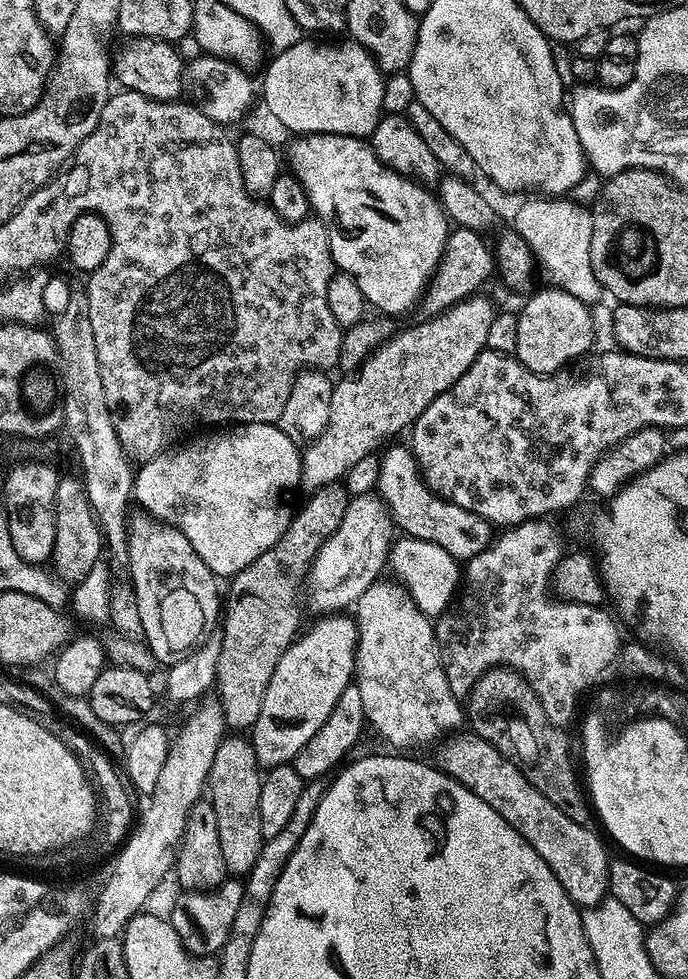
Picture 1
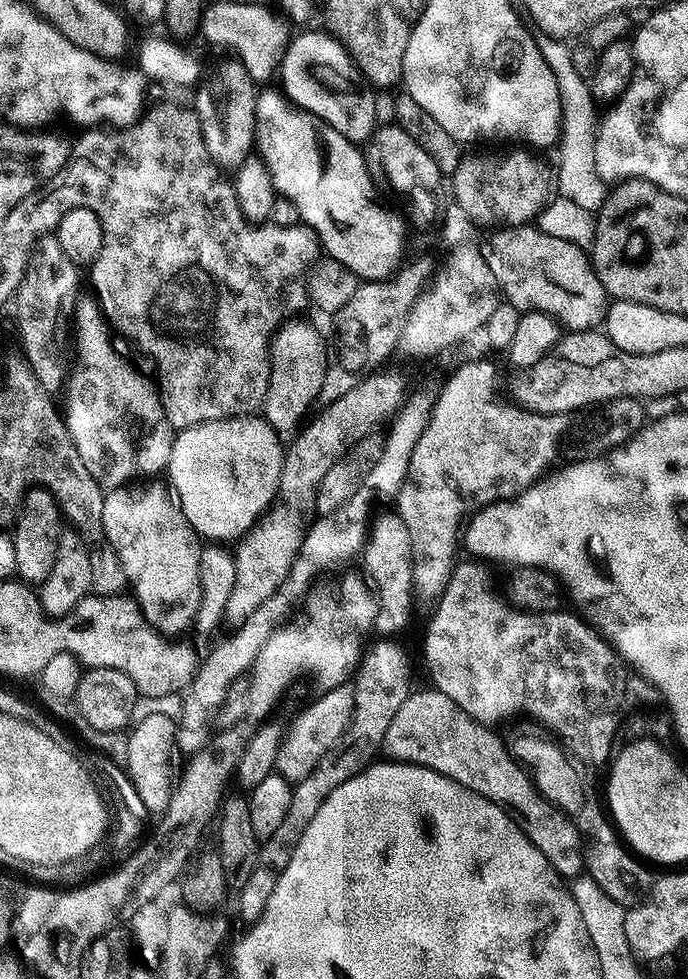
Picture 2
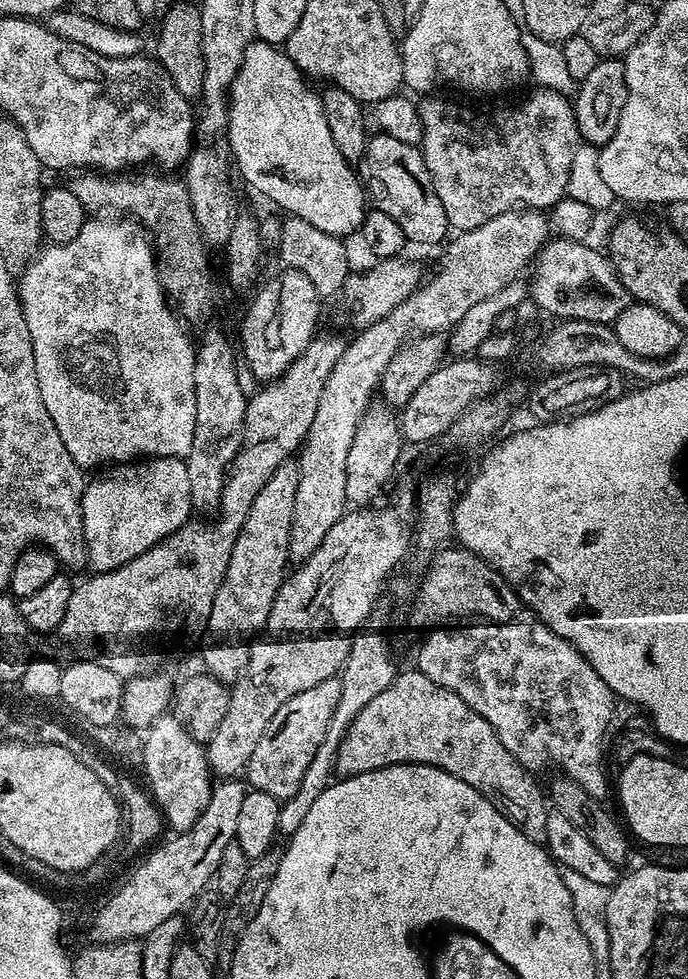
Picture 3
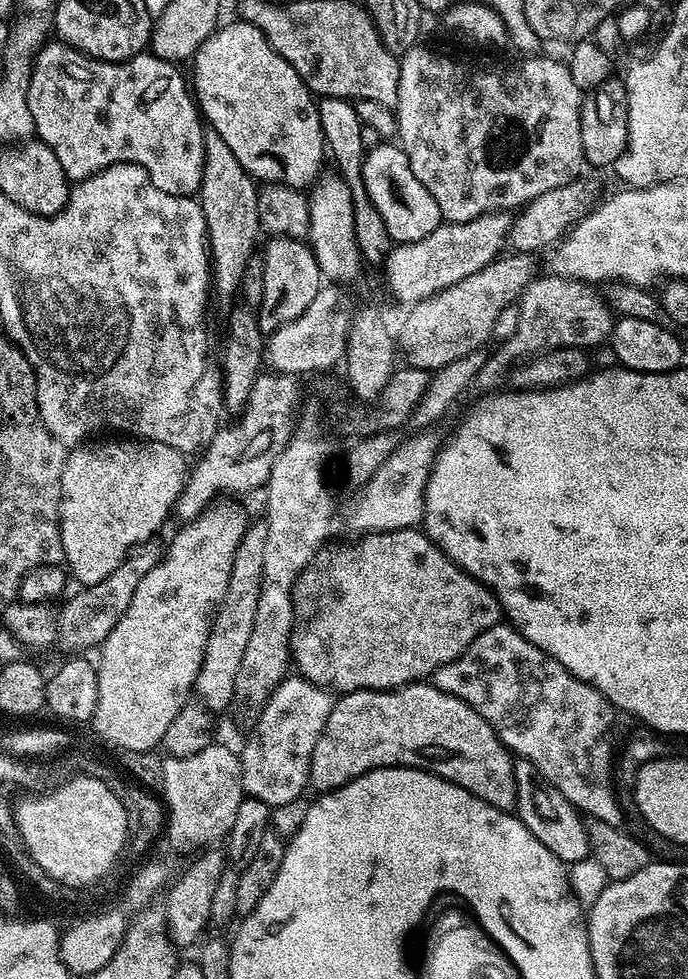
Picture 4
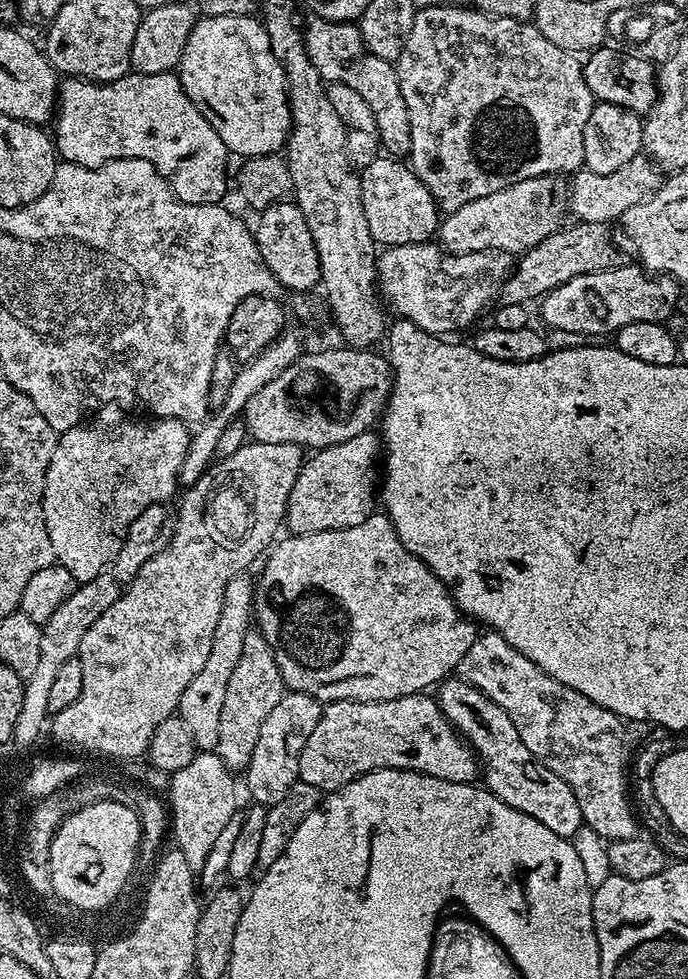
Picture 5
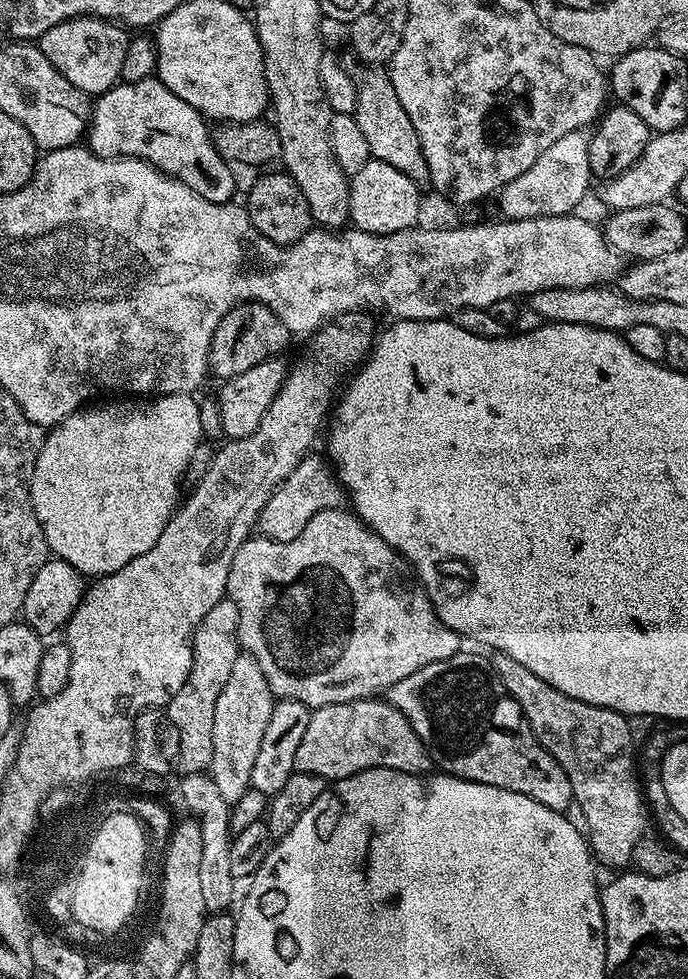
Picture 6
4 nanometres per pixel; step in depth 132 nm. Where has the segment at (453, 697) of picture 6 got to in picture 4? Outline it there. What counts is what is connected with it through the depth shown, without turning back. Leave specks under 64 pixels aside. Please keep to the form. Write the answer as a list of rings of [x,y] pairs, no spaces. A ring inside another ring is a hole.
[[[523,758],[517,759],[514,764],[514,778],[516,779],[516,807],[515,815],[520,817],[521,822],[554,854],[564,865],[573,864],[579,860],[589,859],[588,839],[586,838],[585,817],[560,791],[542,774],[538,774],[536,767],[530,761]]]

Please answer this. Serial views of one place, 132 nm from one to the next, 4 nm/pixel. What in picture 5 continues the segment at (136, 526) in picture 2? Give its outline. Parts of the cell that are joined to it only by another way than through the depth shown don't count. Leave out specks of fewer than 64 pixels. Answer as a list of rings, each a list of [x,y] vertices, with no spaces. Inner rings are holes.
[[[118,404],[97,408],[83,422],[59,433],[54,458],[44,479],[44,525],[54,546],[56,563],[70,570],[78,582],[93,580],[116,559],[124,537],[143,512],[160,506],[178,492],[182,458],[186,456],[190,428],[182,420],[144,418],[131,420],[129,413]]]

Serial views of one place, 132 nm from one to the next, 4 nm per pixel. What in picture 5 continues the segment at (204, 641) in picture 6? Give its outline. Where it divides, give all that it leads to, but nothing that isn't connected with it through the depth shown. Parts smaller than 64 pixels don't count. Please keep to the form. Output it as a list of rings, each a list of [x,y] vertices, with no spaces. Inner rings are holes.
[[[241,574],[230,578],[230,582],[226,582],[226,594],[222,594],[222,614],[218,618],[218,627],[214,629],[214,642],[210,642],[210,654],[206,657],[202,670],[198,670],[198,674],[194,674],[190,686],[186,686],[186,690],[182,690],[178,715],[186,724],[186,730],[190,732],[190,738],[193,739],[199,751],[215,752],[218,746],[218,729],[222,719],[222,705],[226,699],[226,682],[230,682],[230,678],[234,674],[234,666],[238,666],[244,639],[253,627],[255,602],[256,585],[251,575],[248,577],[248,574]]]

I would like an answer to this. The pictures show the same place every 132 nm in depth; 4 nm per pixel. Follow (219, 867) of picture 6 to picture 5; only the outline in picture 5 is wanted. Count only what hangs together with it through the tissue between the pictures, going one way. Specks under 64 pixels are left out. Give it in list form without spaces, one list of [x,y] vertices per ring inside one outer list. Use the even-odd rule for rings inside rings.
[[[197,751],[194,762],[171,773],[166,796],[170,801],[170,836],[176,839],[175,851],[181,852],[186,858],[186,866],[194,874],[202,870],[210,849],[218,833],[230,822],[230,818],[237,815],[236,808],[236,780],[233,769],[222,762],[222,758],[215,752]]]

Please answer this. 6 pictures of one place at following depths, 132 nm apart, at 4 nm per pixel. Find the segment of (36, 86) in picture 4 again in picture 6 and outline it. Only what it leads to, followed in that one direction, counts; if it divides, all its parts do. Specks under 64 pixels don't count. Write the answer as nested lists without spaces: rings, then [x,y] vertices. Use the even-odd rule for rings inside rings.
[[[149,78],[132,83],[119,83],[109,92],[101,92],[90,112],[90,127],[86,133],[86,144],[95,156],[107,160],[131,158],[145,160],[159,172],[182,182],[194,190],[204,200],[215,204],[227,204],[237,195],[238,189],[230,174],[230,166],[218,154],[213,133],[208,132],[209,121],[200,115],[190,102],[182,102],[178,94],[174,94],[158,78]]]

